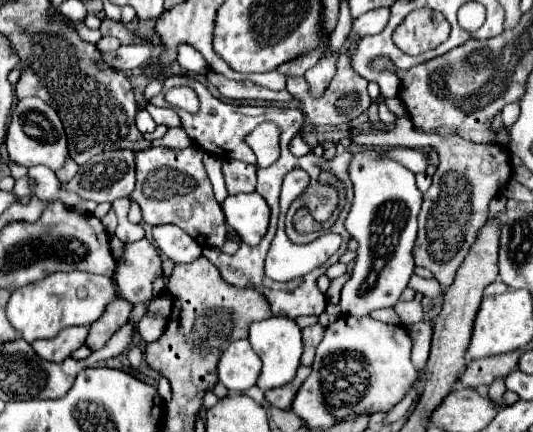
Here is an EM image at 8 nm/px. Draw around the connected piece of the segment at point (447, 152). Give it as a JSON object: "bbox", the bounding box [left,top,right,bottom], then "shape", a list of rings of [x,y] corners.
{"bbox":[352,115,512,287],"shape":[[[408,115],[398,117],[396,125],[390,131],[376,131],[356,135],[352,139],[356,145],[366,147],[407,147],[436,149],[440,157],[440,165],[432,175],[432,185],[424,193],[424,203],[418,215],[418,239],[414,247],[416,265],[428,267],[432,275],[440,281],[440,285],[448,287],[454,281],[456,269],[462,265],[468,249],[478,237],[478,231],[486,225],[488,219],[488,203],[498,195],[500,187],[512,177],[512,167],[508,161],[508,149],[492,143],[480,145],[466,141],[462,137],[440,137],[436,133],[424,133],[412,127]]]}

